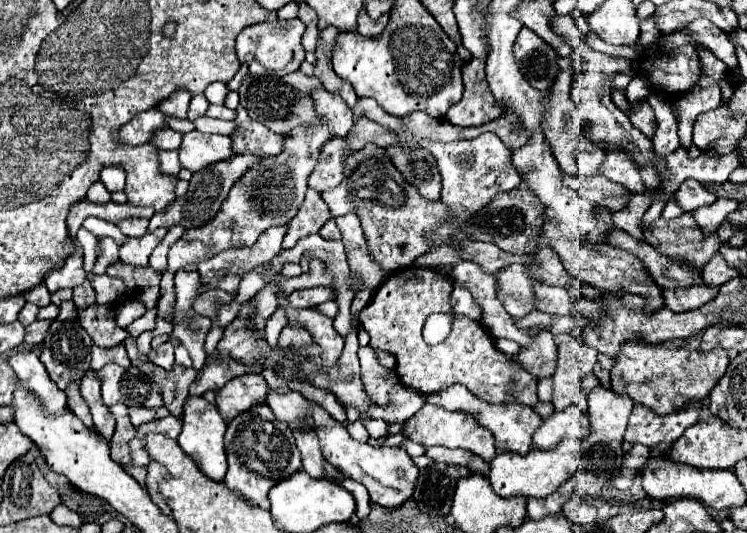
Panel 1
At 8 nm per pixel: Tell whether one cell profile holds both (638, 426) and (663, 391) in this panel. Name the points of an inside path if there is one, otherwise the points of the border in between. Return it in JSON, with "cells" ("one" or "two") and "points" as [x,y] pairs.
{"cells":"two","points":[[635,403],[639,402],[644,406],[648,406],[656,414],[666,415],[681,410],[684,404],[689,401],[706,402]]}

